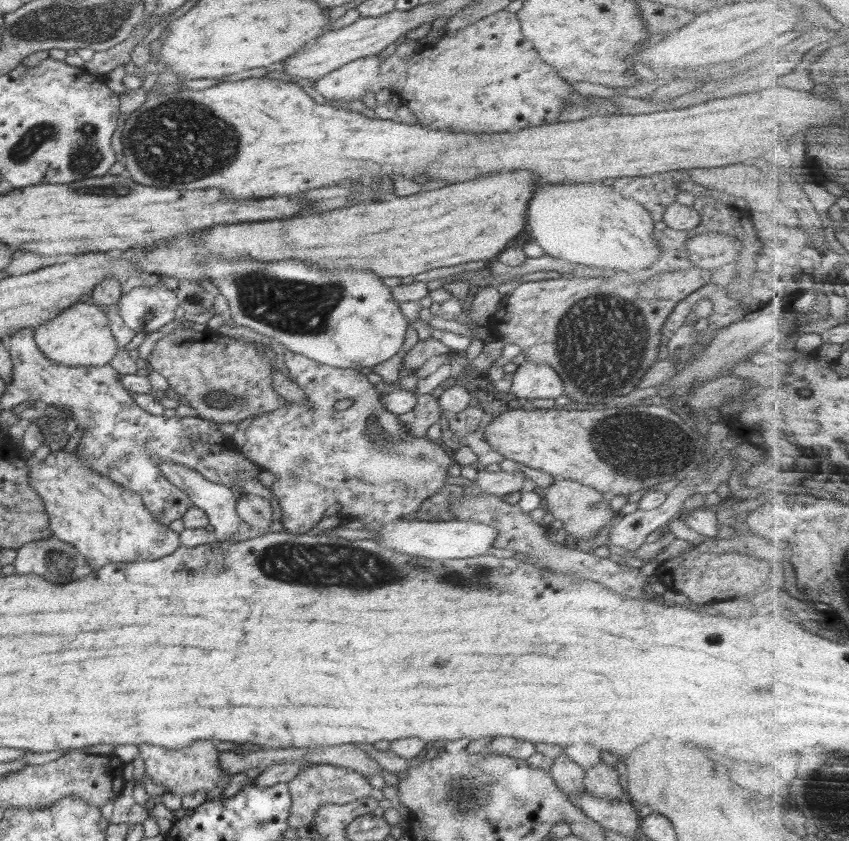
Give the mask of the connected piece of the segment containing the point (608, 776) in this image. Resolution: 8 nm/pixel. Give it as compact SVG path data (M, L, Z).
M600 761L584 770L583 785L585 790L595 797L606 800L632 800L618 781L619 774L613 766Z

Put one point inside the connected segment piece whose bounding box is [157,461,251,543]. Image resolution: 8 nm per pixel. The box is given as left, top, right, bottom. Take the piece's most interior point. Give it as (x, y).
(218, 501)

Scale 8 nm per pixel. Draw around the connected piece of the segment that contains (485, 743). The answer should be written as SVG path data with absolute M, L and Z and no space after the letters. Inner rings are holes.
M496 737L471 740L465 748L470 754L499 754L519 758L524 761L536 754L534 743L516 740L516 738Z

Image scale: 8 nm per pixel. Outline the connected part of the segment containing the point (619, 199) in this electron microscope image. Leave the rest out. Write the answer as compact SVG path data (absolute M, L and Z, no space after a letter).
M564 182L564 184L550 184L550 186L544 186L544 188L540 188L540 190L532 196L532 200L530 200L528 204L526 222L528 226L530 226L530 230L532 230L533 241L542 247L546 255L571 263L586 265L590 268L606 269L612 273L614 271L631 271L633 268L643 269L644 267L652 267L652 264L658 262L657 258L659 257L660 251L663 252L663 250L659 249L657 240L655 240L655 236L653 236L655 222L652 220L650 213L638 202L626 199L622 194L614 192L610 186L604 186L604 184L566 184L566 182Z

